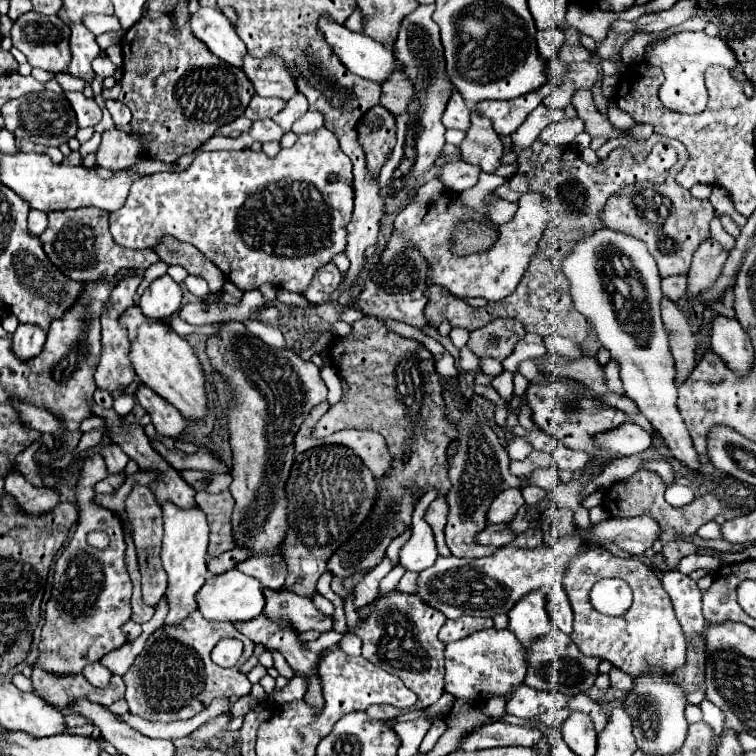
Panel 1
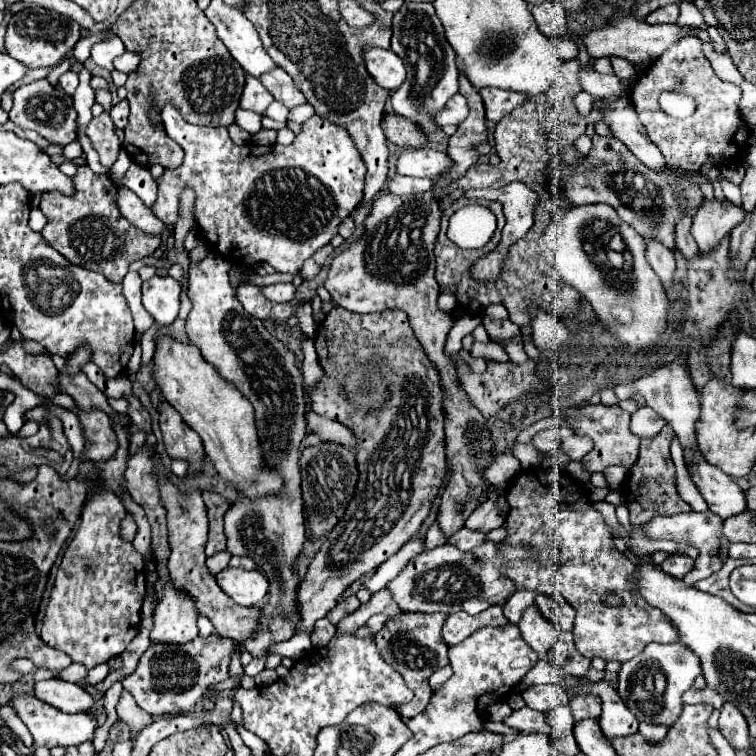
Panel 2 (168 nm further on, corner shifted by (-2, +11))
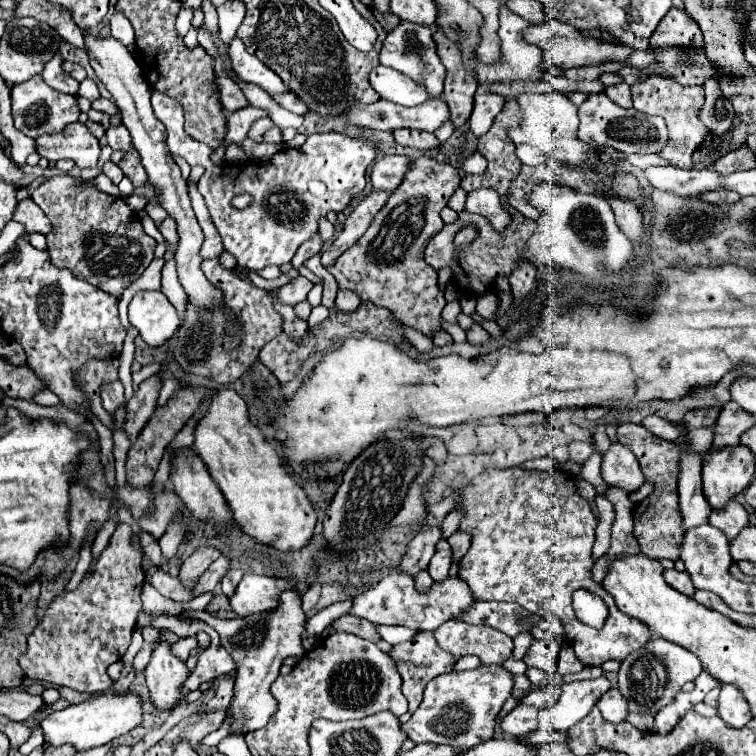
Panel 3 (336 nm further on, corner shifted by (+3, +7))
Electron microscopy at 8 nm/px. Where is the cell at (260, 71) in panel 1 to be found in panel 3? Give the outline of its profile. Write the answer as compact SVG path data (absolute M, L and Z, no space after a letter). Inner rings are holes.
M281 92L281 94L275 94L273 100L275 100L279 106L287 108L289 112L295 112L295 114L305 114L305 112L309 112L307 106L305 106L293 92Z

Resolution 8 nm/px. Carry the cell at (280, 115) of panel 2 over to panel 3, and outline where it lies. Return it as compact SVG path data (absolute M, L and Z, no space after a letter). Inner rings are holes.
M259 118L253 126L251 126L251 130L249 130L249 138L253 138L255 142L261 142L261 138L263 138L263 134L269 130L269 128L273 128L275 124L273 124L273 120L271 118Z

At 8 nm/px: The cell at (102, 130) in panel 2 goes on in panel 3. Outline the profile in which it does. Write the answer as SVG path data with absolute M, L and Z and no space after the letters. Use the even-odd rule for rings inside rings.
M73 122L65 130L41 136L35 142L37 142L37 152L43 158L53 162L69 158L79 168L95 168L101 154L99 140L91 134L91 130L83 122Z

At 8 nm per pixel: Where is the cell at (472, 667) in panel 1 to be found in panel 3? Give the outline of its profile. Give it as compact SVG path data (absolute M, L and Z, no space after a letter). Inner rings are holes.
M481 664L475 670L441 674L425 686L419 708L409 722L401 724L401 730L407 732L415 744L453 744L455 748L469 750L493 738L495 716L511 696L511 688L513 674L501 664Z

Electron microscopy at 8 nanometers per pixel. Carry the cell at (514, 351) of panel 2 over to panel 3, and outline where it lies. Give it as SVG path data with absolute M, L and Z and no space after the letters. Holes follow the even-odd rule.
M473 324L473 328L467 332L467 340L471 344L475 344L475 346L483 346L483 344L487 344L491 340L491 336L479 324Z

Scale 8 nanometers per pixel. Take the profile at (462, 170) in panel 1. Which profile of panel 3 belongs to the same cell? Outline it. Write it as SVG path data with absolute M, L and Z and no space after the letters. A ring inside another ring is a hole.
M395 154L395 156L383 156L375 166L373 166L373 172L371 172L371 180L373 180L373 188L385 188L385 190L395 190L405 174L409 172L409 166L411 164L411 158L409 156L401 156L401 154Z

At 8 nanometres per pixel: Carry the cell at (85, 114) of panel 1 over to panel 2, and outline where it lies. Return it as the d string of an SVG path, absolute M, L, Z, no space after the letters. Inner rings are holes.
M66 72L66 74L60 76L58 82L60 82L60 86L62 86L64 92L74 94L74 90L76 90L76 86L78 86L78 72Z

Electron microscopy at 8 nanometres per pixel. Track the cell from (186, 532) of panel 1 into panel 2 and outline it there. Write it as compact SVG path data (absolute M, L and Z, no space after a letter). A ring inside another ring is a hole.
M164 582L164 598L154 612L154 628L150 640L154 644L186 644L198 636L194 602L174 588L172 582Z

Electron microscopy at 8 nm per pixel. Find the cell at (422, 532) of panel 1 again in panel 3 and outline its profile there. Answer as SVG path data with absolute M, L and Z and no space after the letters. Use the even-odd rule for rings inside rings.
M353 598L349 600L341 600L335 602L323 610L319 610L317 614L313 614L307 624L305 624L305 636L319 636L323 632L323 628L327 628L335 618L341 618L343 614L347 614L353 606Z

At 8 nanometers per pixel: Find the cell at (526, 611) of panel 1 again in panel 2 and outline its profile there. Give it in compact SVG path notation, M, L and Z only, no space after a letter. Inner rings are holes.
M534 606L526 608L520 622L520 632L526 644L534 648L538 658L550 656L550 648L554 648L554 640L558 640L558 630L554 630L554 626L546 622L546 618L536 612Z

